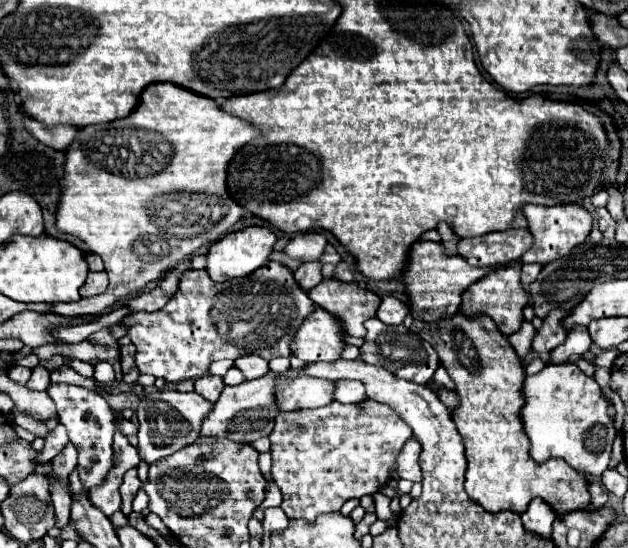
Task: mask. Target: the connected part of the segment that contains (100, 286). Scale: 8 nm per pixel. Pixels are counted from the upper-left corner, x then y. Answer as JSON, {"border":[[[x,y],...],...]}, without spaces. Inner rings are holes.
{"border":[[[101,271],[101,273],[89,273],[85,285],[81,287],[81,297],[93,297],[93,295],[103,293],[107,289],[107,283],[109,281],[107,281],[105,271]]]}

